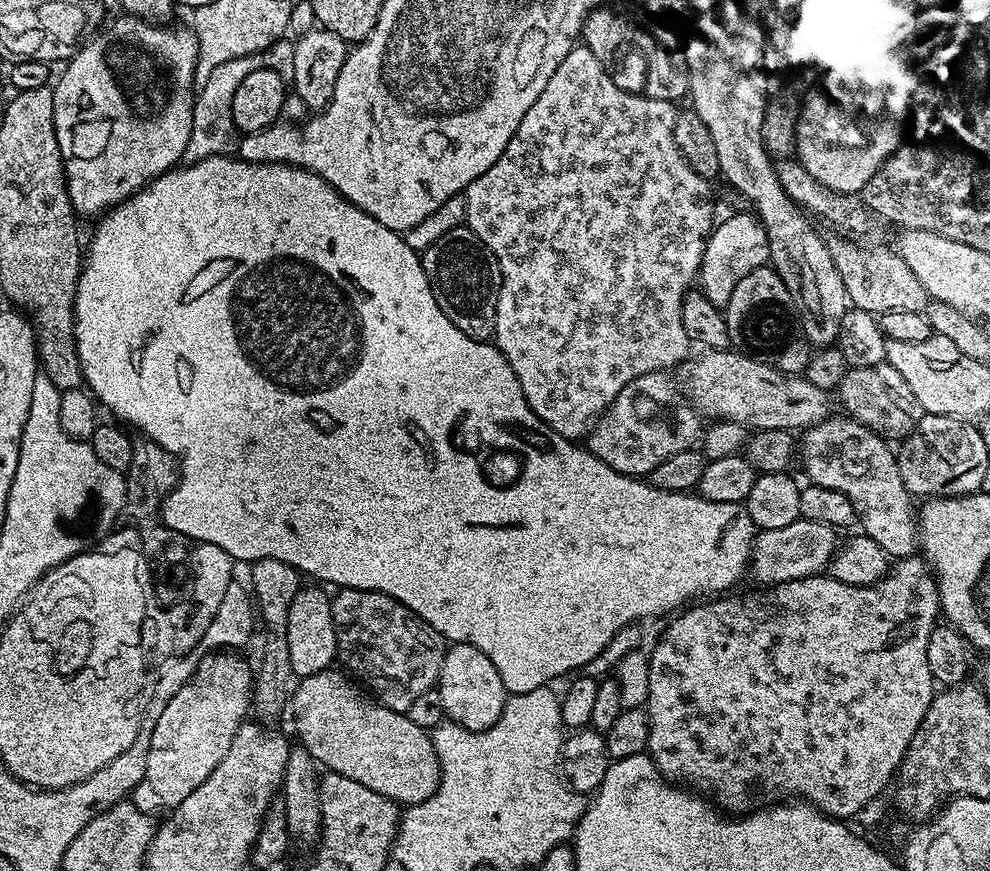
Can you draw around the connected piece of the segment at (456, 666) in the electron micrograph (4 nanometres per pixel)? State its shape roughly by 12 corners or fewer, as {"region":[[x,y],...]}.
{"region":[[472,644],[445,651],[445,717],[475,732],[506,699],[494,662]]}

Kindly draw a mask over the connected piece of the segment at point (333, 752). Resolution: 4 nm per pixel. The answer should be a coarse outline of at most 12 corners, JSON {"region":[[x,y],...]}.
{"region":[[343,671],[299,677],[317,765],[395,800],[440,785],[431,735]]}

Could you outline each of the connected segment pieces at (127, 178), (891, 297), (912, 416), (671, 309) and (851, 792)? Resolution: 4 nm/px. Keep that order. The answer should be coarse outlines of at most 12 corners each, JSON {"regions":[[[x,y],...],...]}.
{"regions":[[[125,15],[55,81],[73,209],[183,161],[199,42]],[[826,241],[852,308],[924,312],[928,291],[891,247]],[[886,362],[849,368],[838,395],[849,417],[889,442],[922,415]],[[573,46],[463,193],[494,343],[587,437],[689,359],[713,185]],[[923,555],[712,598],[648,657],[657,773],[859,817],[938,691]]]}

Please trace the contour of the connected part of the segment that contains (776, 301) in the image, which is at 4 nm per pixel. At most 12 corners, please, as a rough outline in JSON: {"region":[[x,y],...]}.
{"region":[[750,270],[723,313],[731,347],[768,358],[793,339],[794,298]]}

